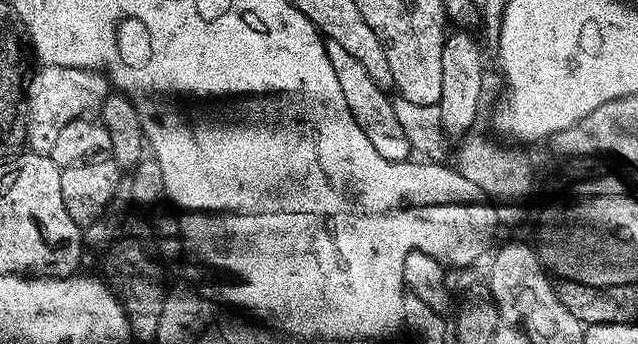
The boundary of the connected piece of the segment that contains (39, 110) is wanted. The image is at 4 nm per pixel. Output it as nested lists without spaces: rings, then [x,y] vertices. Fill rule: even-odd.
[[[47,65],[38,70],[27,82],[29,114],[25,140],[32,152],[47,155],[57,136],[63,132],[63,127],[67,127],[67,123],[100,110],[111,92],[111,86],[105,74],[92,69],[76,69],[70,65]]]

